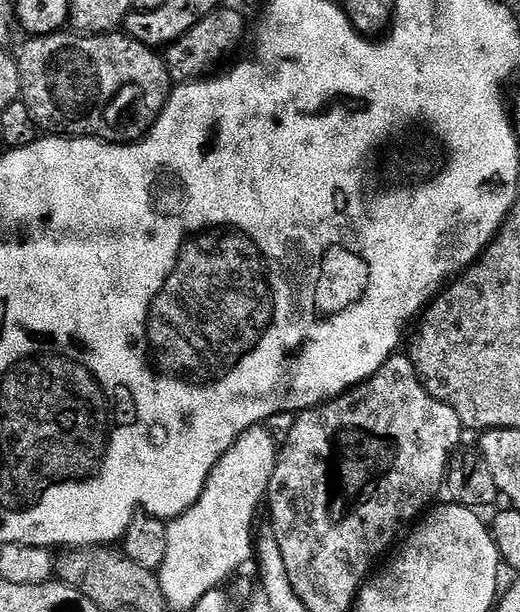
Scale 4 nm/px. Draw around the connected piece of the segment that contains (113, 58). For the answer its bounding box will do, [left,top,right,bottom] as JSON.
[18,29,174,141]

